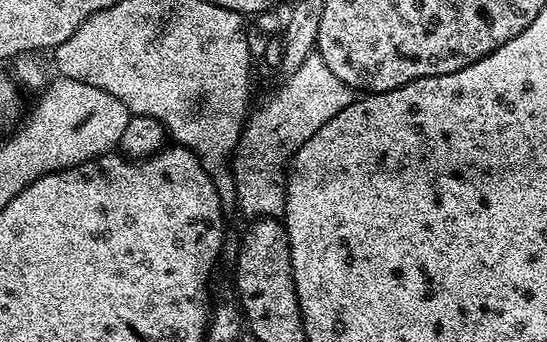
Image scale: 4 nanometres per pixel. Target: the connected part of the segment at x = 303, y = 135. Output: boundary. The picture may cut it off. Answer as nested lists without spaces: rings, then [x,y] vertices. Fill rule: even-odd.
[[[319,54],[306,58],[302,66],[294,74],[290,74],[283,81],[284,85],[261,106],[249,115],[244,131],[240,133],[240,140],[236,143],[236,151],[232,154],[232,173],[236,183],[236,202],[239,211],[244,211],[248,218],[280,218],[284,214],[286,202],[286,186],[288,185],[288,170],[292,163],[292,155],[302,147],[334,114],[338,114],[354,99],[353,89],[347,88],[322,62]]]

